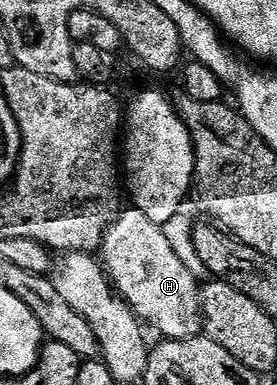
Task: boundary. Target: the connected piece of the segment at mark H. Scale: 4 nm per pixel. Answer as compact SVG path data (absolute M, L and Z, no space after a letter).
M130 206L127 207L128 210L119 211L117 215L115 215L111 225L107 228L105 235L102 238L102 247L100 249L100 263L110 281L111 284L114 285L119 296L122 297L123 300L129 304L131 310L134 311L134 315L138 317L139 321L143 325L149 326L151 324L152 327L155 328L156 331L159 332L159 337L165 338L167 340L187 340L190 336L199 335L200 332L200 280L197 280L194 277L194 272L189 268L188 265L185 264L184 261L178 257L178 252L174 248L170 248L170 240L165 236L164 233L161 232L159 225L148 219L138 208Z

